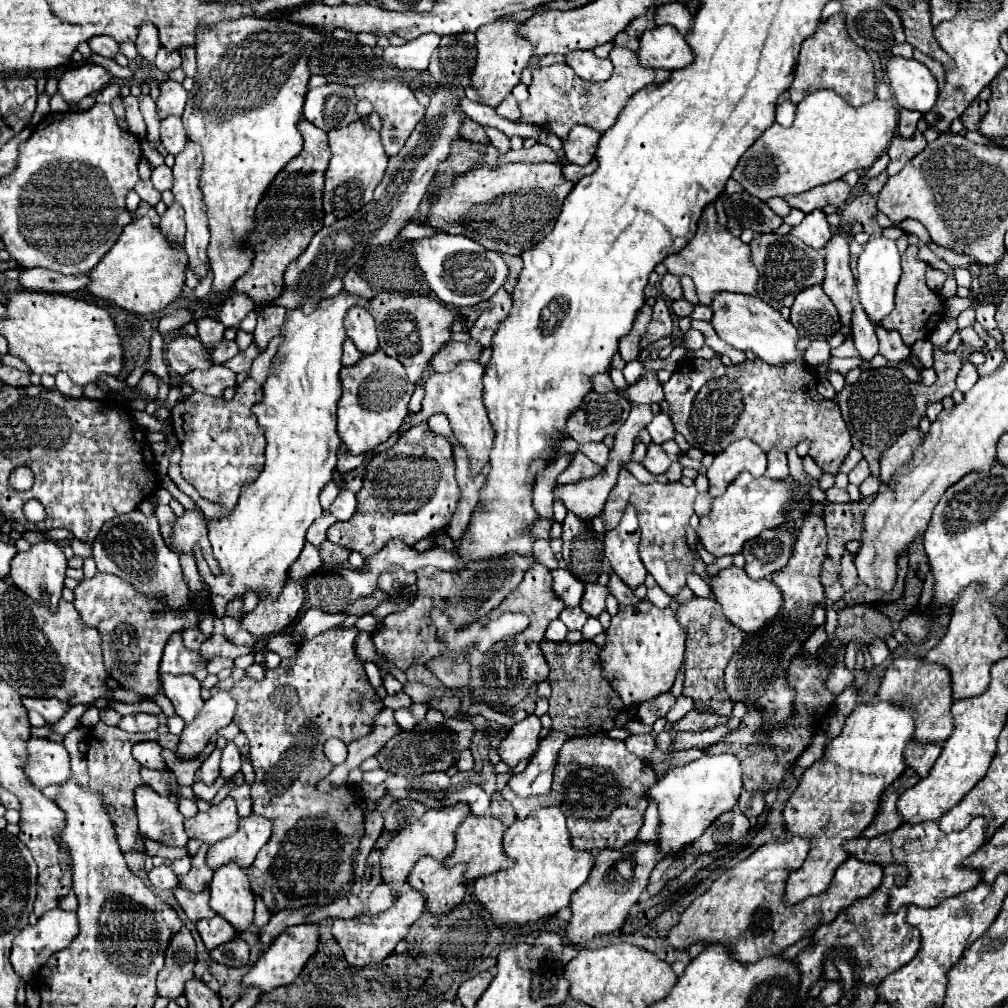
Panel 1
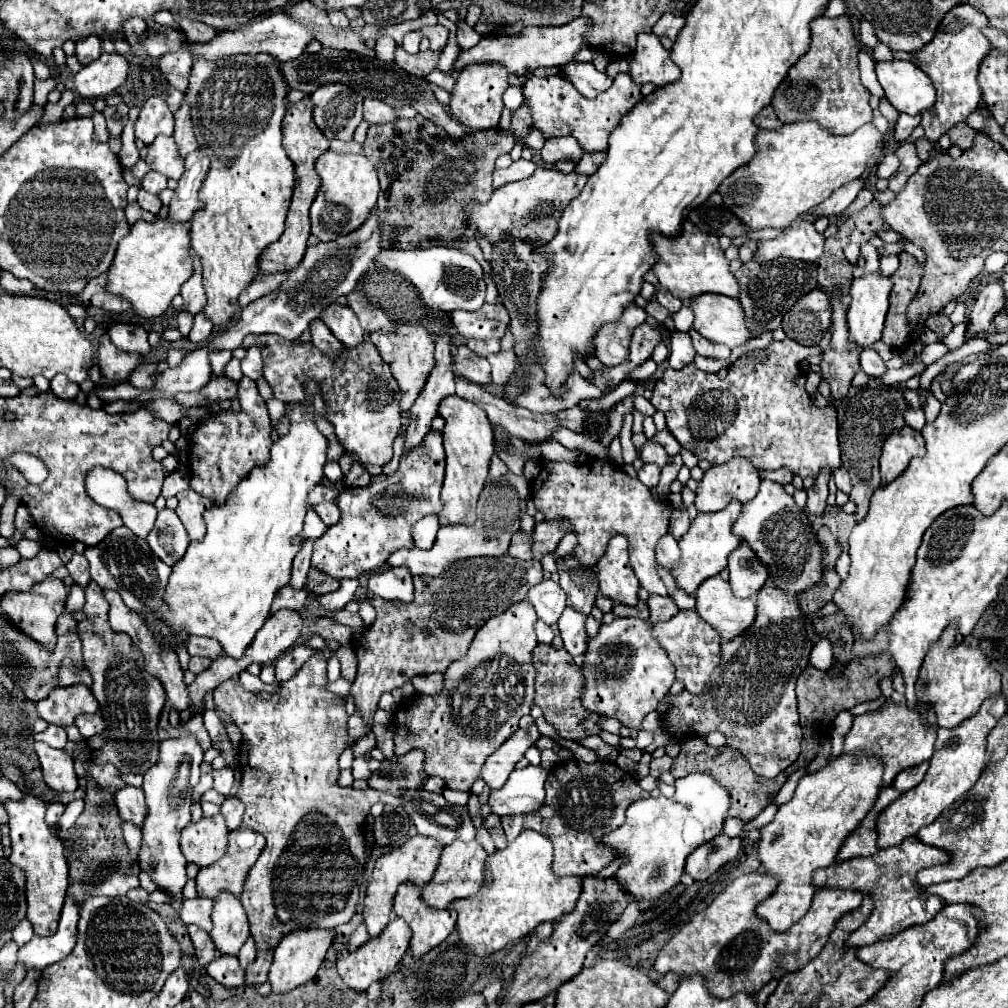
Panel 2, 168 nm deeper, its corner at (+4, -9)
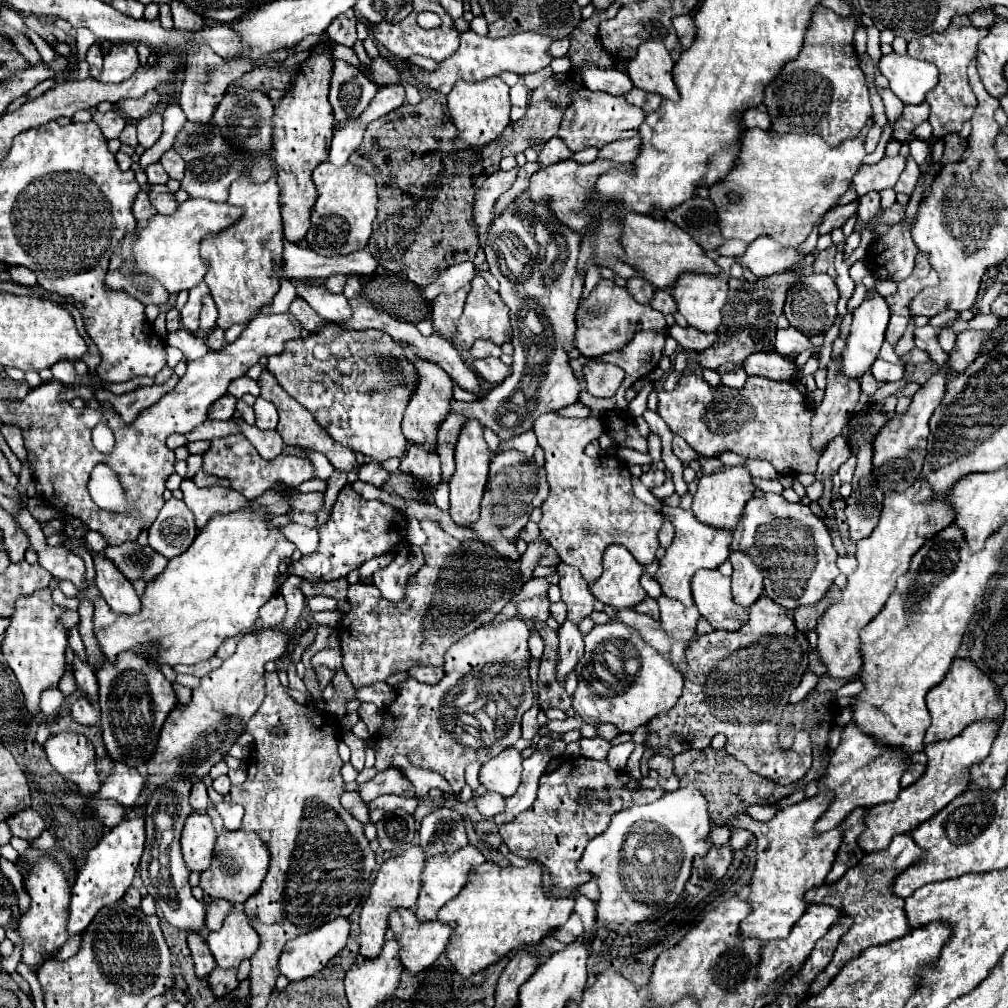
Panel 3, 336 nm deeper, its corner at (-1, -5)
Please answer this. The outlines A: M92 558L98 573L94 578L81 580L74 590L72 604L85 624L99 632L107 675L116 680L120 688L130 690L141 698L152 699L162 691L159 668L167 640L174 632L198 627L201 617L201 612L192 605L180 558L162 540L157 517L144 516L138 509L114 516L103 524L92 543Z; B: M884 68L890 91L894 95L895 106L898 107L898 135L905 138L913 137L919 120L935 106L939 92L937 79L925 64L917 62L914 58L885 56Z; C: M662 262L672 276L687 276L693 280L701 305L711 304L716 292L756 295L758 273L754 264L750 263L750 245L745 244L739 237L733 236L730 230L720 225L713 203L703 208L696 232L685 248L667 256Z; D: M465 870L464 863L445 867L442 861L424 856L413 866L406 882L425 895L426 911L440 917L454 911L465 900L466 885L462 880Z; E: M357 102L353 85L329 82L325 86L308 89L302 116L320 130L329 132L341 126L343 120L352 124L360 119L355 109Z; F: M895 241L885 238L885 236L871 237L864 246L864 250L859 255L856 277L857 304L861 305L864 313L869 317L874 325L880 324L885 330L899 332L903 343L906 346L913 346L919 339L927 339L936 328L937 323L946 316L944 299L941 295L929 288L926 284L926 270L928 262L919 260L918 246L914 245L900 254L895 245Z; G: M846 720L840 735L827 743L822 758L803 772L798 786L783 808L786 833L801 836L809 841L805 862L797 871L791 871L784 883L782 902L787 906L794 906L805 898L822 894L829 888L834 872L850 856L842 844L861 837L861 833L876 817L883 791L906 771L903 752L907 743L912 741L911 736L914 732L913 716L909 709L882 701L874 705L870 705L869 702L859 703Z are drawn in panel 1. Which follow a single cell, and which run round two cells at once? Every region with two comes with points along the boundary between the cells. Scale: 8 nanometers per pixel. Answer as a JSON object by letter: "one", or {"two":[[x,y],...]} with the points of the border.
{"A":{"two":[[98,572],[113,573],[138,592],[160,598],[165,609],[181,610],[192,605]]},"B":{"two":[[898,107],[920,111],[924,114]]},"C":"one","D":"one","E":"one","F":{"two":[[901,254],[901,272],[895,286],[893,307],[880,323]]},"G":"one"}

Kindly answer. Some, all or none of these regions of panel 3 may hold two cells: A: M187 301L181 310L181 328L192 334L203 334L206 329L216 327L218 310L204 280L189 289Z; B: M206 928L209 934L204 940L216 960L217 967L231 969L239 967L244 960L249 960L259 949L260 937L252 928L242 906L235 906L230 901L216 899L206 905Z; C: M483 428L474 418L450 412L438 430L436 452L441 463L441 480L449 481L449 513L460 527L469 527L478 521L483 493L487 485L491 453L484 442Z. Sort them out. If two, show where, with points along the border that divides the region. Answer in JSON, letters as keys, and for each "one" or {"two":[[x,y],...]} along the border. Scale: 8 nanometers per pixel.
{"A":{"two":[[208,294],[201,300],[198,318],[198,329],[200,332]]},"B":{"two":[[235,907],[223,919],[219,929],[209,932]]},"C":{"two":[[468,417],[458,434],[457,443],[454,448],[454,470],[449,480]]}}

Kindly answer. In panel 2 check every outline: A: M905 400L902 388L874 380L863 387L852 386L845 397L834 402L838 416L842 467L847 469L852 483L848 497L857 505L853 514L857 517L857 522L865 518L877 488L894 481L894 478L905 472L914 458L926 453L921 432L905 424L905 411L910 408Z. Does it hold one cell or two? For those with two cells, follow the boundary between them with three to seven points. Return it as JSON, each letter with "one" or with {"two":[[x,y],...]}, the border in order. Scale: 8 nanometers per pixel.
{"A":{"two":[[906,426],[899,430],[894,430],[881,446],[878,462],[880,482],[882,484]]}}

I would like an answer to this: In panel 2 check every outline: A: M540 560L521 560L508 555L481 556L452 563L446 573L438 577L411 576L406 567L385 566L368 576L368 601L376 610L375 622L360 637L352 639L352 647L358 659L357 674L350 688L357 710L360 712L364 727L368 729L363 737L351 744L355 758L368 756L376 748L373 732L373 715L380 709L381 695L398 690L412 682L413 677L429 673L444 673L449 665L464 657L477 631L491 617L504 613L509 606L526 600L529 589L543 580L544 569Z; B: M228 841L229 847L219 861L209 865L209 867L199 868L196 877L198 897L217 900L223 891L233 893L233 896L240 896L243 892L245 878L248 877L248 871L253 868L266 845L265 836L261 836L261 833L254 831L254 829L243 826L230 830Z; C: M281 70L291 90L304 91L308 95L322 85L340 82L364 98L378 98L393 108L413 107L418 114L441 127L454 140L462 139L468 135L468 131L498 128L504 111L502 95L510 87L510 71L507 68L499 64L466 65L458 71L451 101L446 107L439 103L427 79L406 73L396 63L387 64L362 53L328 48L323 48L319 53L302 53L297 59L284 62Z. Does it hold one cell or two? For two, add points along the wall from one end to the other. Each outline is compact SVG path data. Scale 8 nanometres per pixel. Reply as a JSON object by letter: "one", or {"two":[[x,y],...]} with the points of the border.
{"A":{"two":[[413,577],[414,597],[409,602],[394,602],[373,594],[371,595]]},"B":"one","C":{"two":[[447,107],[449,113],[467,131]]}}

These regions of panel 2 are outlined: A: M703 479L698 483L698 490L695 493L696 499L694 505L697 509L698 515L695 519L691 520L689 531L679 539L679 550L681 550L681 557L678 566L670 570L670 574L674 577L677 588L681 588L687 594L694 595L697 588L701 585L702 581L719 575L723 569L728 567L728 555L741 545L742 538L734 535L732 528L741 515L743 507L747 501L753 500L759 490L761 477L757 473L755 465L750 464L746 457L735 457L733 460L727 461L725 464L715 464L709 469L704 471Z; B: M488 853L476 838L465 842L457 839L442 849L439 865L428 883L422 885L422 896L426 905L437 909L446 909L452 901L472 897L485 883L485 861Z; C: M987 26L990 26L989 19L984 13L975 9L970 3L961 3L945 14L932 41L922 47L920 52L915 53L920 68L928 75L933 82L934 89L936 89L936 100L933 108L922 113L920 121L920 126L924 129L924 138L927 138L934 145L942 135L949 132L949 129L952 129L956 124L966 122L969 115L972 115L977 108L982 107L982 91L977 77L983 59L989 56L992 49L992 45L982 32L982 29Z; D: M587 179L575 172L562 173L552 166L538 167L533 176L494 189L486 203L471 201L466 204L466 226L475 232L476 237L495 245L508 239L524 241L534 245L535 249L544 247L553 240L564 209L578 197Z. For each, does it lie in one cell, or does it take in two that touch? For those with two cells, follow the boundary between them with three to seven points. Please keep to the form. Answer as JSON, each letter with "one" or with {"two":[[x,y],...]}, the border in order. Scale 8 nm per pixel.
{"A":{"two":[[742,503],[737,499],[732,499],[718,510],[700,512]]},"B":"one","C":"one","D":"one"}

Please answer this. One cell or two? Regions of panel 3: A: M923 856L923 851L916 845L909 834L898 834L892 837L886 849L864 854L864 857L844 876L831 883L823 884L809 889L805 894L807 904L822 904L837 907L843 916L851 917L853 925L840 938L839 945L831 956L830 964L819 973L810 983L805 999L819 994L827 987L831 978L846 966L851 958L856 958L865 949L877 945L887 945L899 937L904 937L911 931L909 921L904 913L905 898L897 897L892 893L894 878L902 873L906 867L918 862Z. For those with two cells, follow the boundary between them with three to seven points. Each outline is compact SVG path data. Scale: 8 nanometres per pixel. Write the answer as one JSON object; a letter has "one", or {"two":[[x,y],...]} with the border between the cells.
{"A":"one"}

